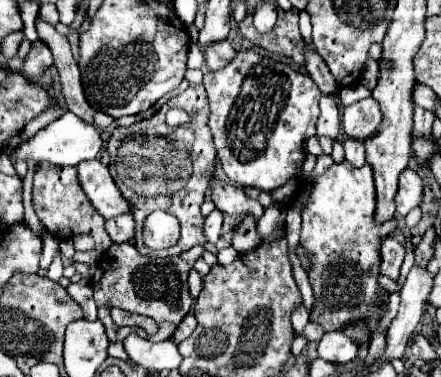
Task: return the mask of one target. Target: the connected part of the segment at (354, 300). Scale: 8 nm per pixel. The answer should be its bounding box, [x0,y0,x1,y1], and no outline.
[300,160,396,332]

